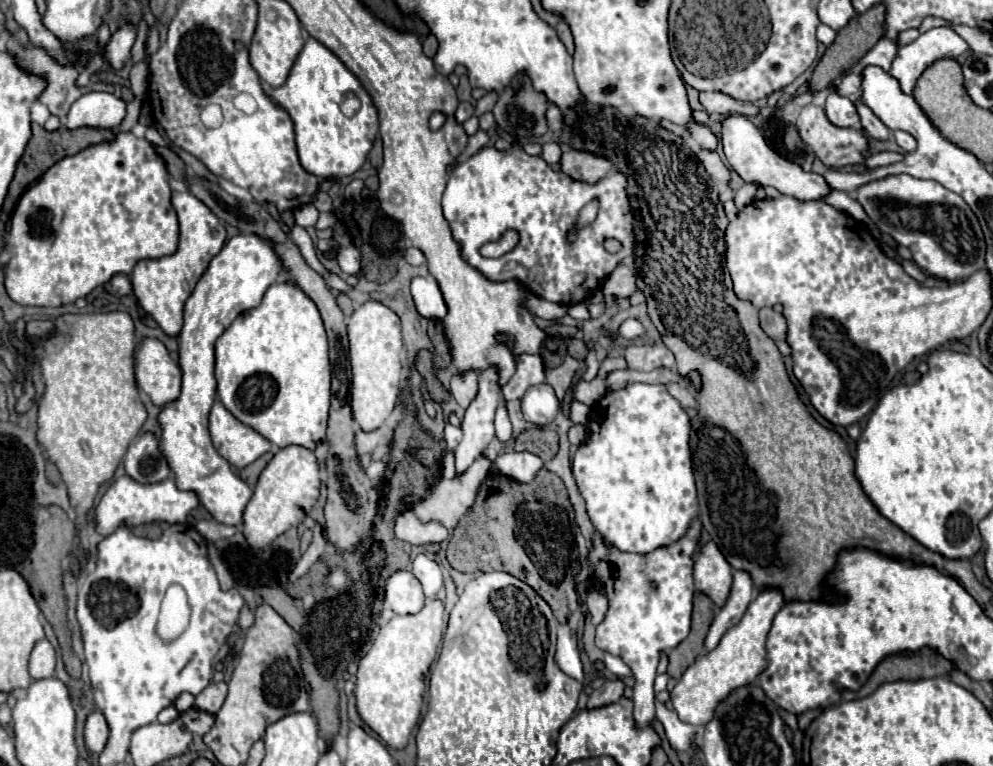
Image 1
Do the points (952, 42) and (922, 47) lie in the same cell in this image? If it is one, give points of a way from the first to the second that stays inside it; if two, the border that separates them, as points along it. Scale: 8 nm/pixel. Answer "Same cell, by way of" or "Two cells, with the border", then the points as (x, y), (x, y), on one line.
Same cell, by way of (937, 38)

